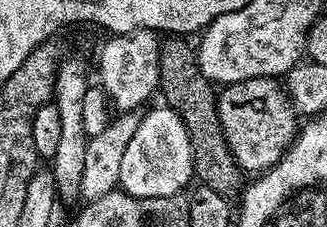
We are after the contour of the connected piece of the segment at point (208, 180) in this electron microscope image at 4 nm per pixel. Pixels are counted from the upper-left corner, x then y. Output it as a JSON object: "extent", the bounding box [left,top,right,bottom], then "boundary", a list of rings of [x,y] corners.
{"extent":[158,36,243,196],"boundary":[[[167,36],[161,40],[158,48],[158,60],[160,61],[160,77],[158,78],[159,92],[163,95],[163,102],[174,109],[185,127],[188,129],[189,143],[192,145],[193,167],[195,178],[208,188],[216,189],[221,195],[231,196],[241,188],[243,174],[240,166],[231,155],[227,147],[226,138],[219,125],[217,92],[213,83],[202,73],[197,60],[195,48],[187,44],[185,38],[179,36]]]}

